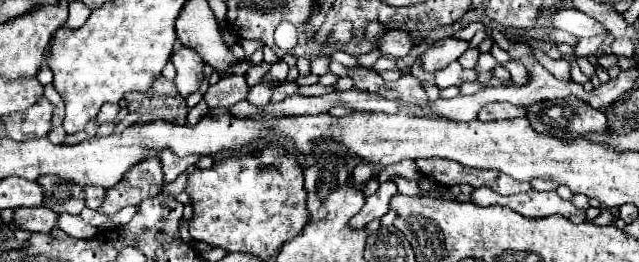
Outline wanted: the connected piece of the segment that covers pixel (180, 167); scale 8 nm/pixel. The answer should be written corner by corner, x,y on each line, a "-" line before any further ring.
162,149
162,153
160,153
160,161
162,161
162,169
164,169
164,183
174,181
180,173
184,173
188,167
192,167
198,159
200,159
200,155
176,157
170,149

